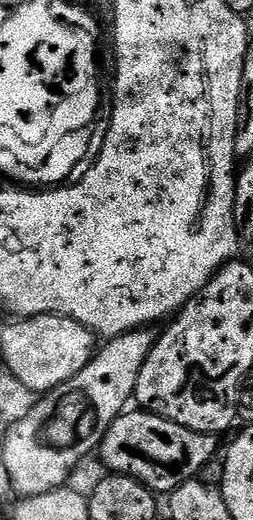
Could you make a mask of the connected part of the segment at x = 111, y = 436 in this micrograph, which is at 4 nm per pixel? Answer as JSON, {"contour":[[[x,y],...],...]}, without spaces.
{"contour":[[[129,409],[110,423],[99,446],[99,454],[101,453],[101,463],[106,467],[106,472],[131,477],[154,493],[170,493],[185,482],[197,479],[201,470],[218,458],[217,442],[218,436],[192,431],[175,421],[152,415],[150,411]]]}

